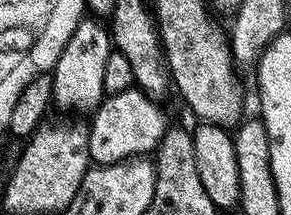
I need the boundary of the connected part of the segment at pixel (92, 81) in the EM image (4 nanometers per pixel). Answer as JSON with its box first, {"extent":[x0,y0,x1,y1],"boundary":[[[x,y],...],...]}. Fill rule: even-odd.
{"extent":[51,16,111,112],"boundary":[[[87,16],[75,28],[71,40],[67,40],[67,48],[63,48],[63,56],[51,71],[53,75],[53,106],[61,112],[92,112],[101,105],[106,97],[103,88],[103,71],[107,65],[107,56],[111,49],[111,31],[104,21]]]}

